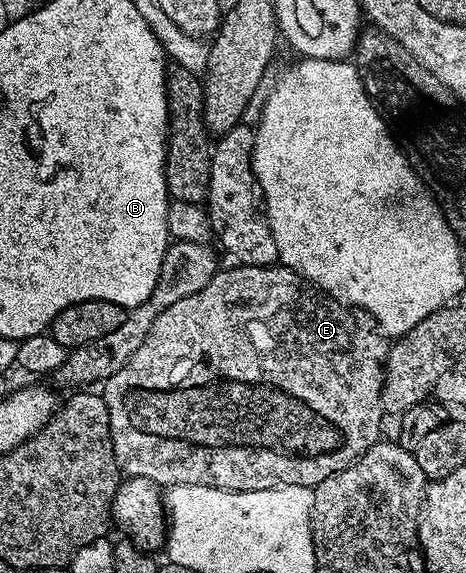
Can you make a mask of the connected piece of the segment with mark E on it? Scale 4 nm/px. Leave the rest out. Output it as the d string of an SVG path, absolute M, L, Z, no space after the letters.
M232 264L229 270L224 270L224 268L217 269L216 275L212 277L210 284L206 284L206 288L194 292L194 296L186 296L186 300L178 300L178 304L170 304L170 308L166 308L156 317L154 328L150 328L148 333L148 339L138 348L138 352L134 352L134 356L130 356L128 363L115 376L116 402L114 398L114 409L110 416L110 436L112 437L112 447L116 453L116 463L121 475L128 478L145 478L156 483L161 488L171 488L182 484L198 484L199 486L222 488L223 490L269 490L275 486L310 486L314 488L322 480L326 480L326 476L346 468L351 462L355 462L356 459L363 456L375 442L381 441L380 425L383 424L384 417L386 417L386 411L382 404L382 384L384 383L384 365L388 359L389 345L389 339L385 337L380 327L377 326L376 318L370 316L370 312L366 312L357 306L347 306L338 300L334 300L326 292L322 292L318 287L309 284L305 278L295 274L290 268L279 264L275 266L241 266Z

